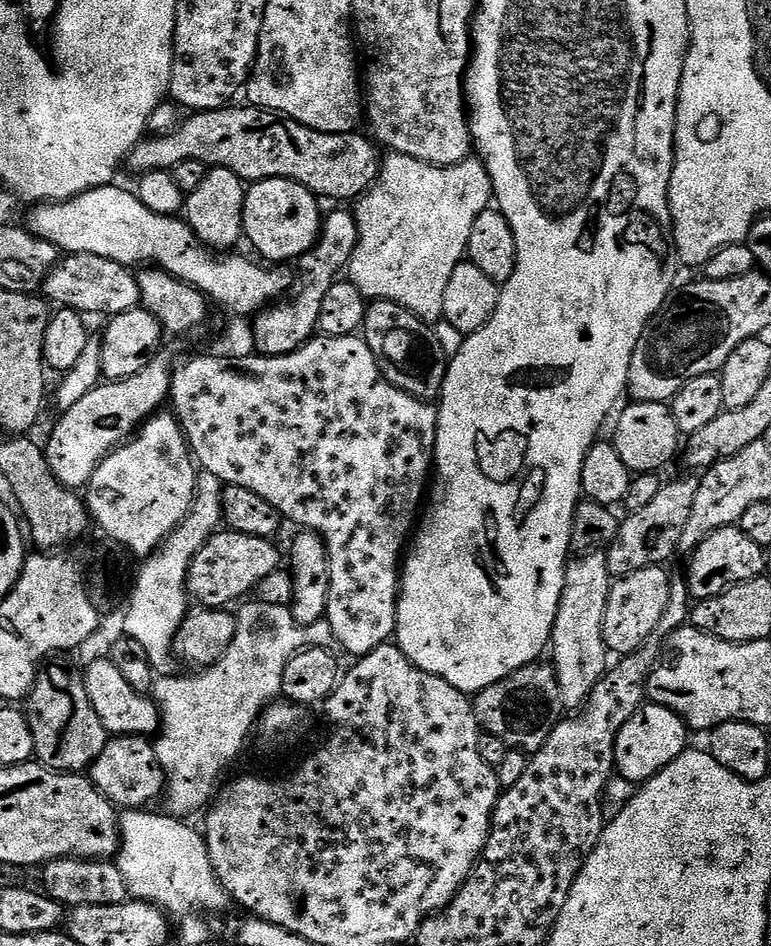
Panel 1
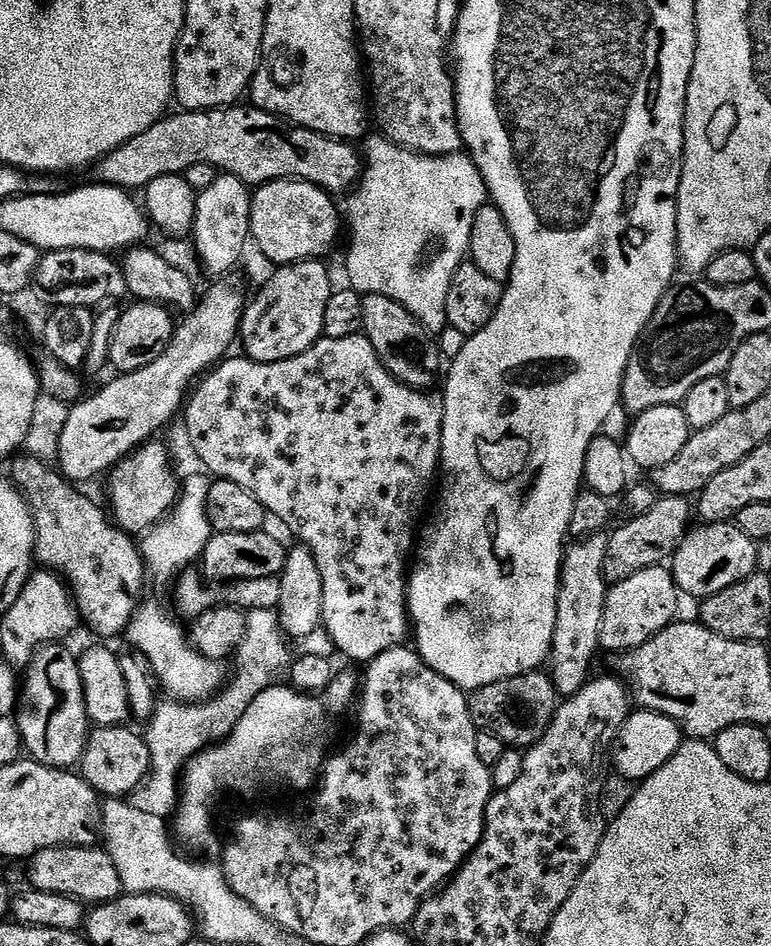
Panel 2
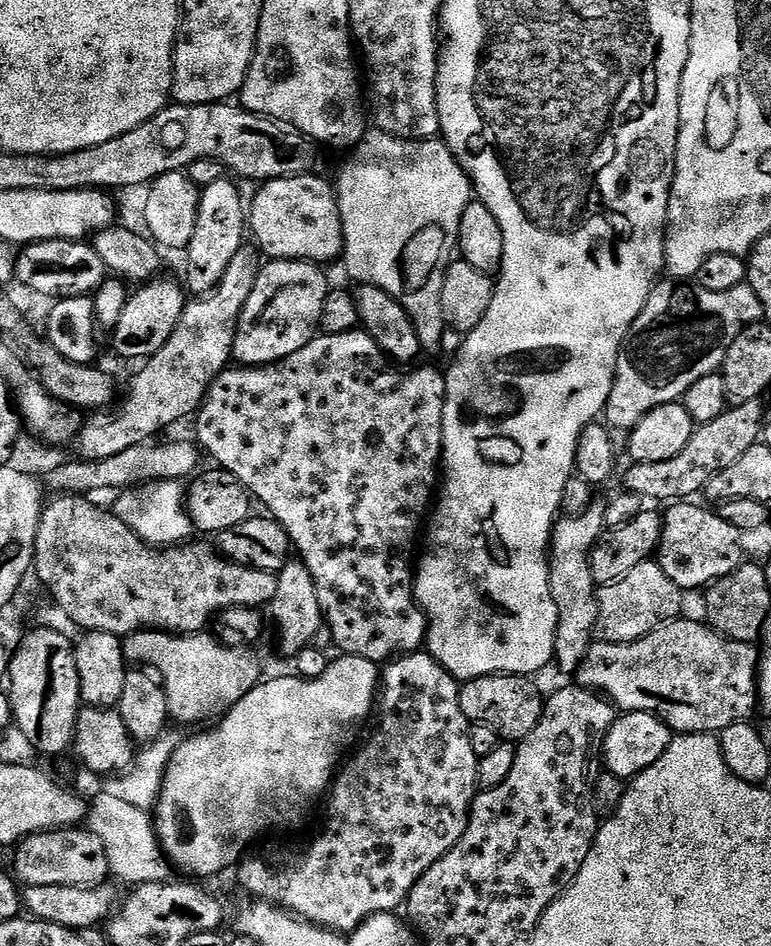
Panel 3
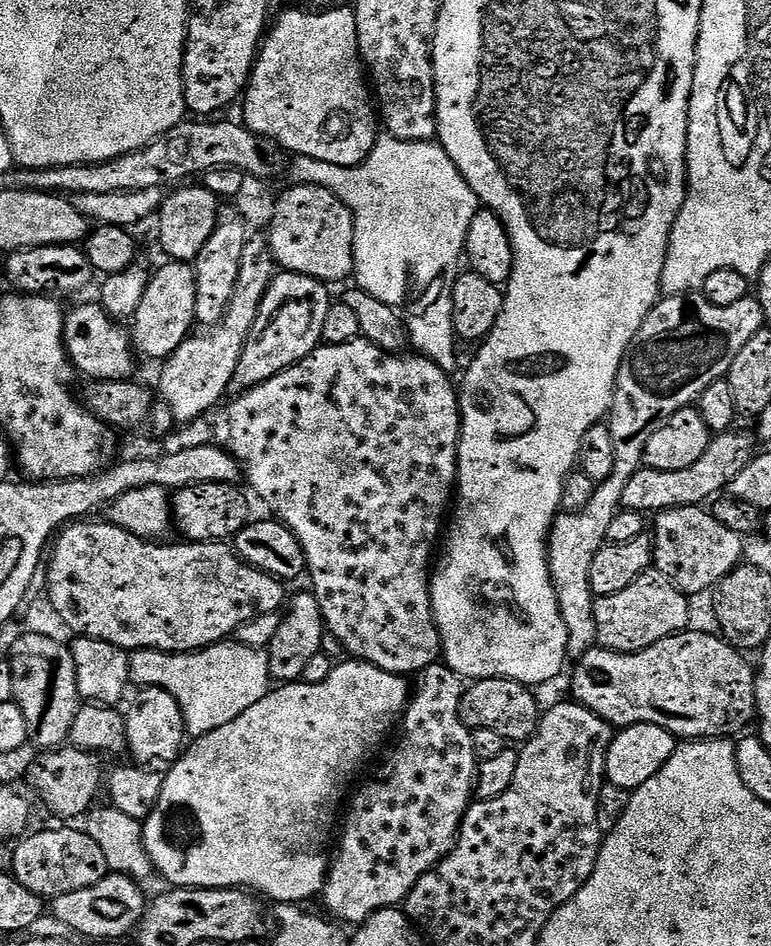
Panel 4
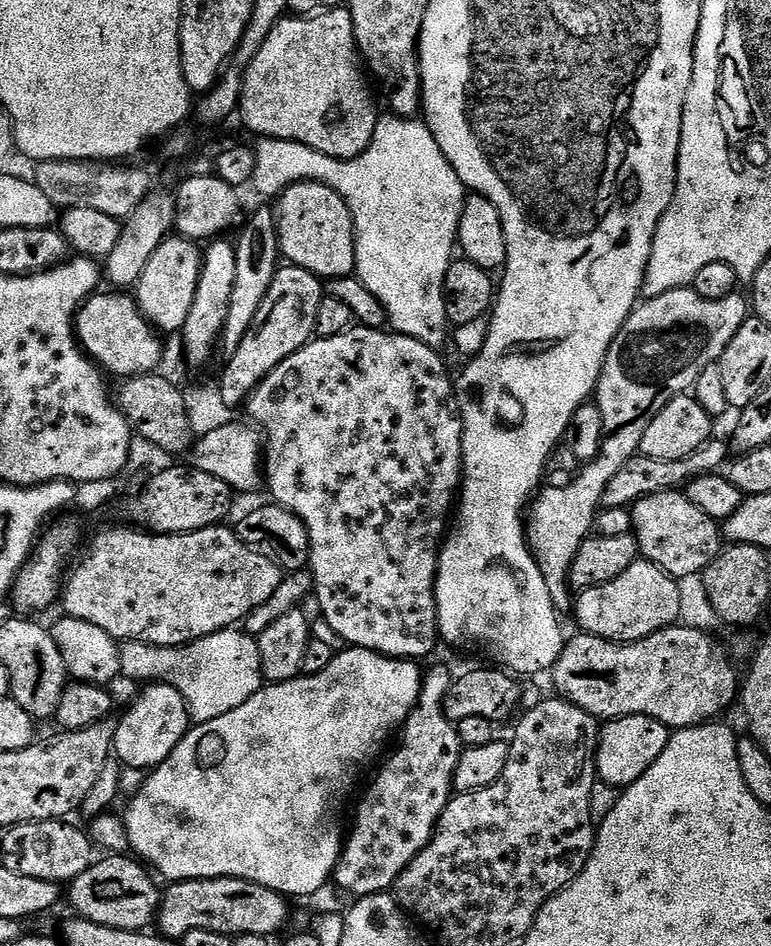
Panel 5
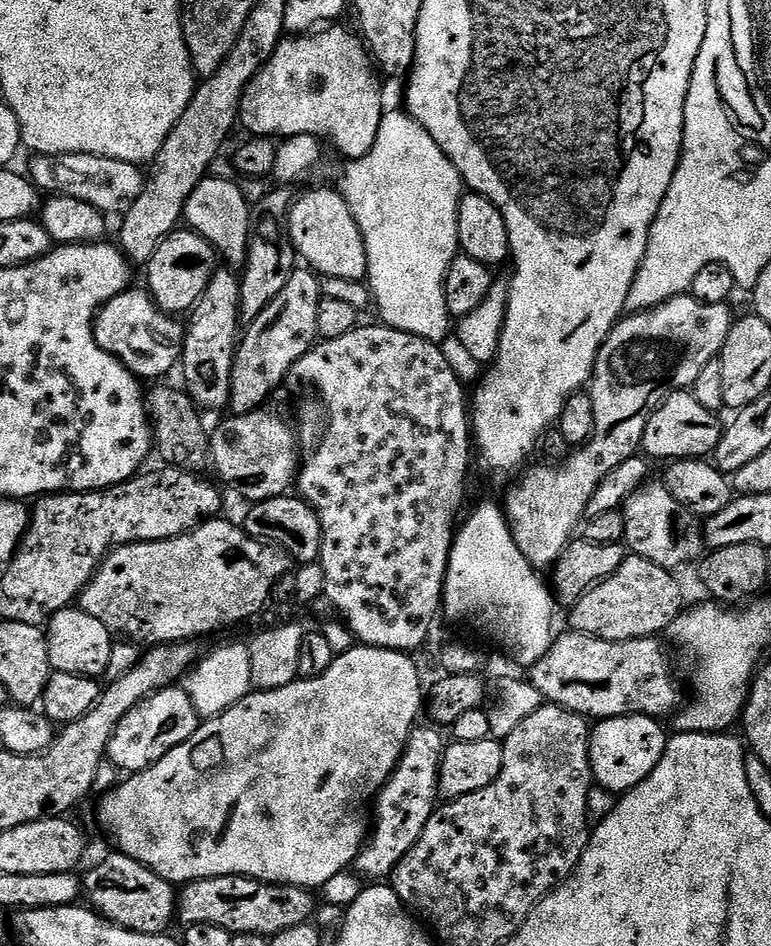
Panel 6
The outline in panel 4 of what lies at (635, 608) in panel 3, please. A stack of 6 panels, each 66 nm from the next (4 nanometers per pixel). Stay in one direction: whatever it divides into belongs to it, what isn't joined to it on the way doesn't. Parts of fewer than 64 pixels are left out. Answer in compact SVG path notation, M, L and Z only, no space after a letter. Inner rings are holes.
M649 570L640 572L626 586L601 595L594 604L596 630L601 637L625 640L625 645L636 646L641 642L651 642L669 632L687 629L688 600L677 585L661 572Z

